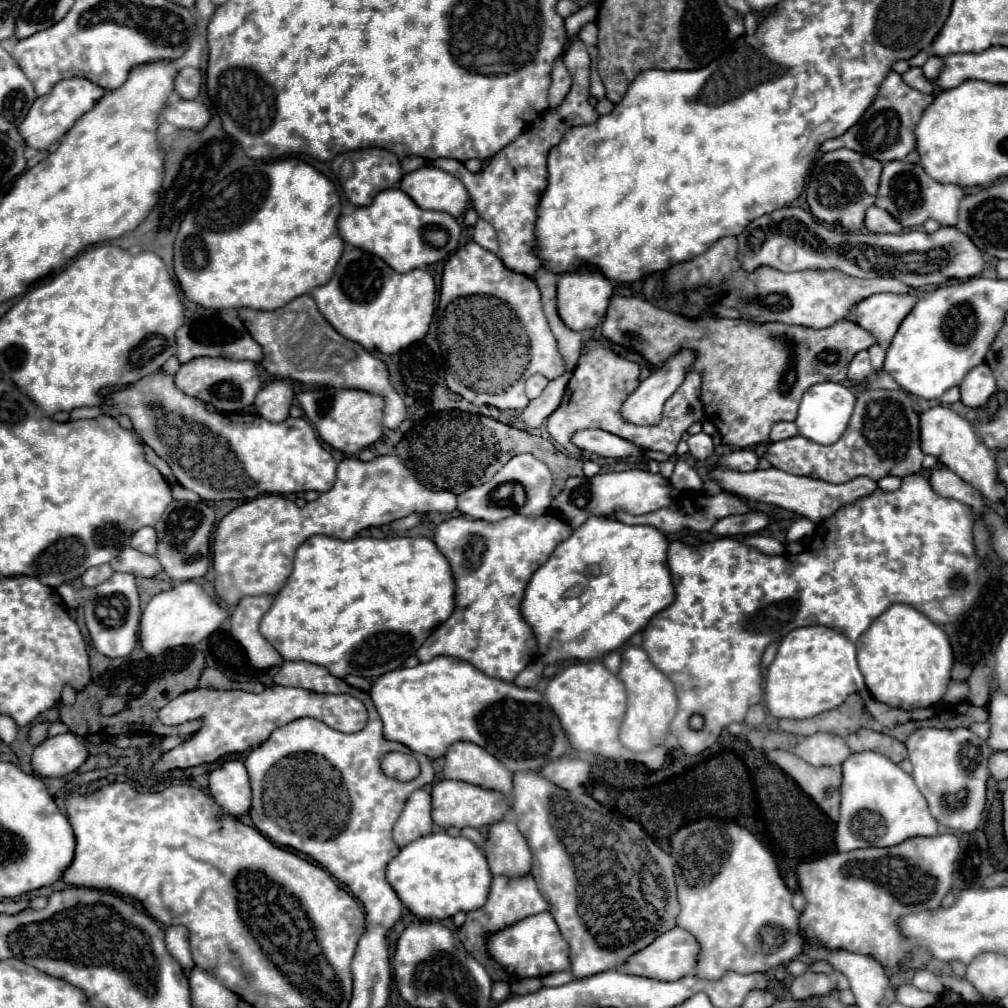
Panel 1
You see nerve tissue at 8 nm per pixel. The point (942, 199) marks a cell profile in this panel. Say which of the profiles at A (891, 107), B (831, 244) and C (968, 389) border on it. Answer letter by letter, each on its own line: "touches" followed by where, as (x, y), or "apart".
A: touches (893, 159)
B: touches (912, 229)
C: apart

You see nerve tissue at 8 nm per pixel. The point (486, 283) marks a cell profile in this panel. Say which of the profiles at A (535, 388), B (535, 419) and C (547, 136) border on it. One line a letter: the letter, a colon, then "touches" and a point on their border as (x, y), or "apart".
A: touches (531, 376)
B: touches (557, 376)
C: touches (511, 269)

